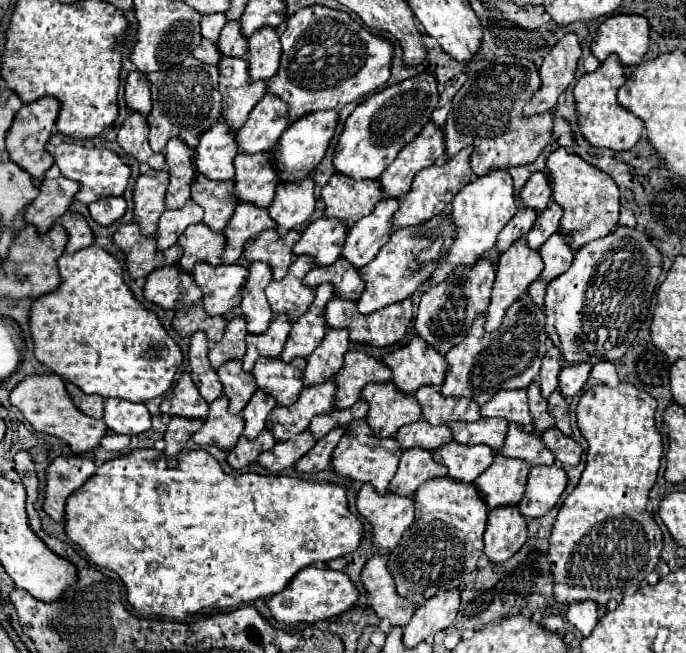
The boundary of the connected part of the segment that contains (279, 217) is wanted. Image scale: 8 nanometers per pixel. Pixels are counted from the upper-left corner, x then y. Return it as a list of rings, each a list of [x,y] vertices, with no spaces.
[[[301,179],[299,183],[283,183],[275,189],[275,199],[269,207],[269,217],[277,223],[277,235],[285,235],[293,227],[303,225],[315,211],[313,179]]]

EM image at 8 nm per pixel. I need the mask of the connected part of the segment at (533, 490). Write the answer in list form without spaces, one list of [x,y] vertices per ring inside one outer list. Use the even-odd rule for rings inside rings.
[[[559,465],[533,467],[527,477],[527,489],[519,503],[519,511],[525,519],[543,517],[555,507],[557,499],[567,487],[567,473]]]

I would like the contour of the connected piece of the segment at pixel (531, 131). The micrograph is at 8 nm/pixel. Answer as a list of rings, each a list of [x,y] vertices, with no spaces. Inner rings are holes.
[[[499,57],[489,67],[481,69],[453,97],[453,105],[443,127],[447,159],[463,147],[473,145],[469,165],[475,177],[489,175],[495,169],[533,163],[551,141],[553,129],[553,111],[547,111],[547,115],[533,115],[531,119],[523,117],[521,109],[531,101],[531,95],[537,89],[539,71],[527,59]]]

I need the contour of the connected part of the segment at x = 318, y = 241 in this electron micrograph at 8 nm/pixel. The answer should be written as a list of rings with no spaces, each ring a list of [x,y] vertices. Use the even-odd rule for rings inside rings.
[[[317,219],[303,233],[301,239],[293,245],[295,255],[307,255],[315,265],[327,267],[339,259],[339,247],[347,237],[347,227],[337,219]]]

